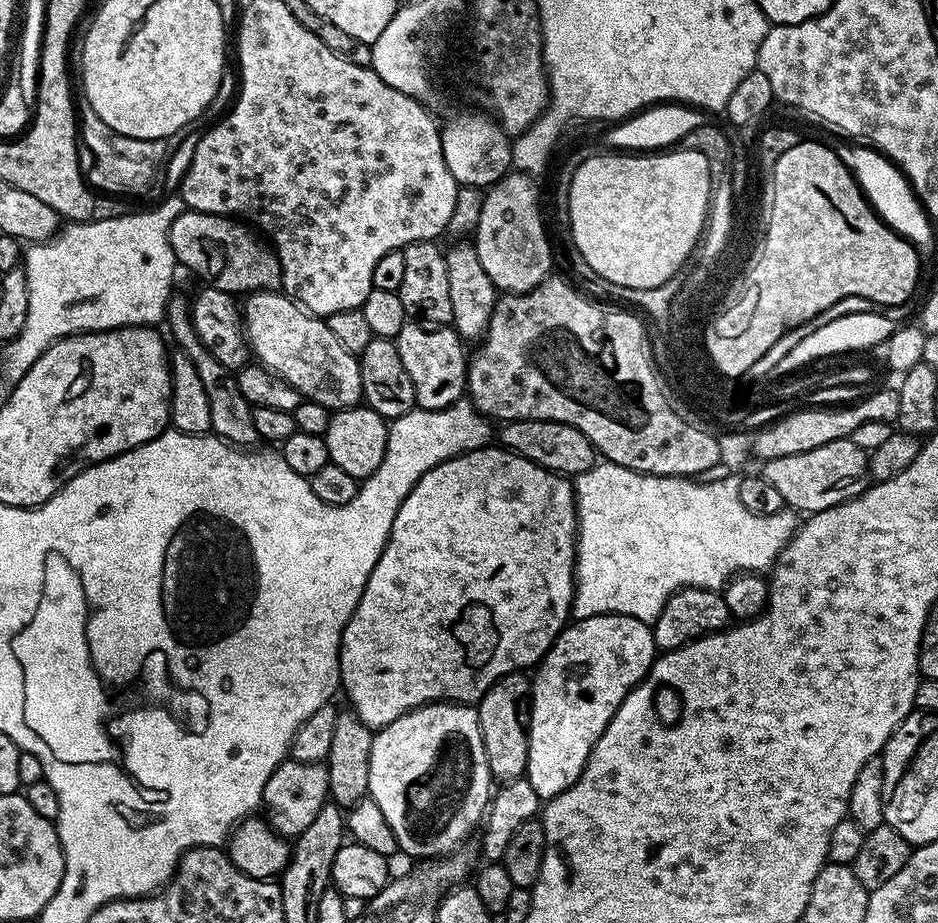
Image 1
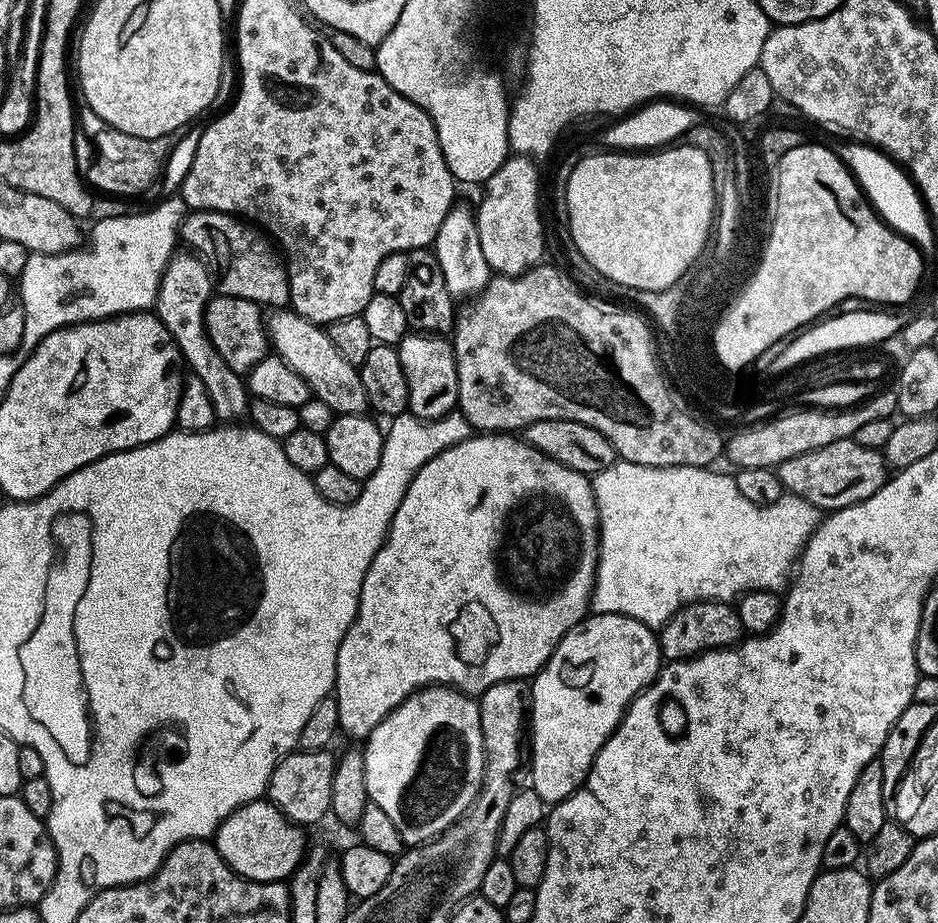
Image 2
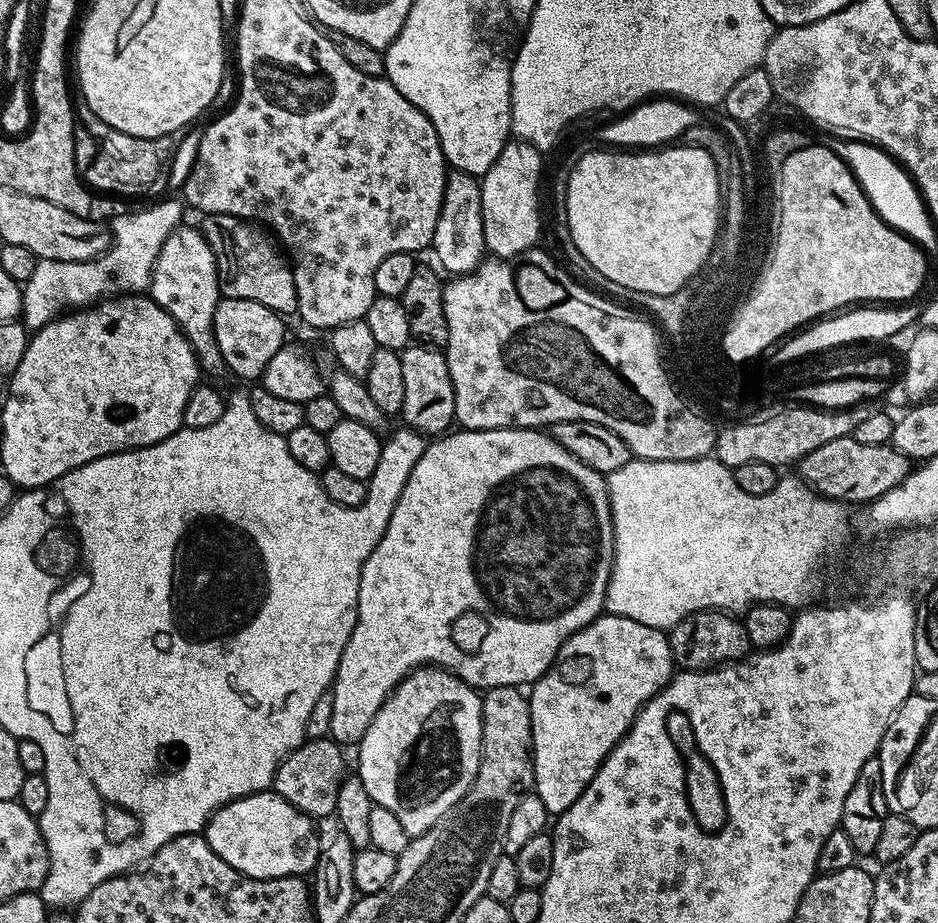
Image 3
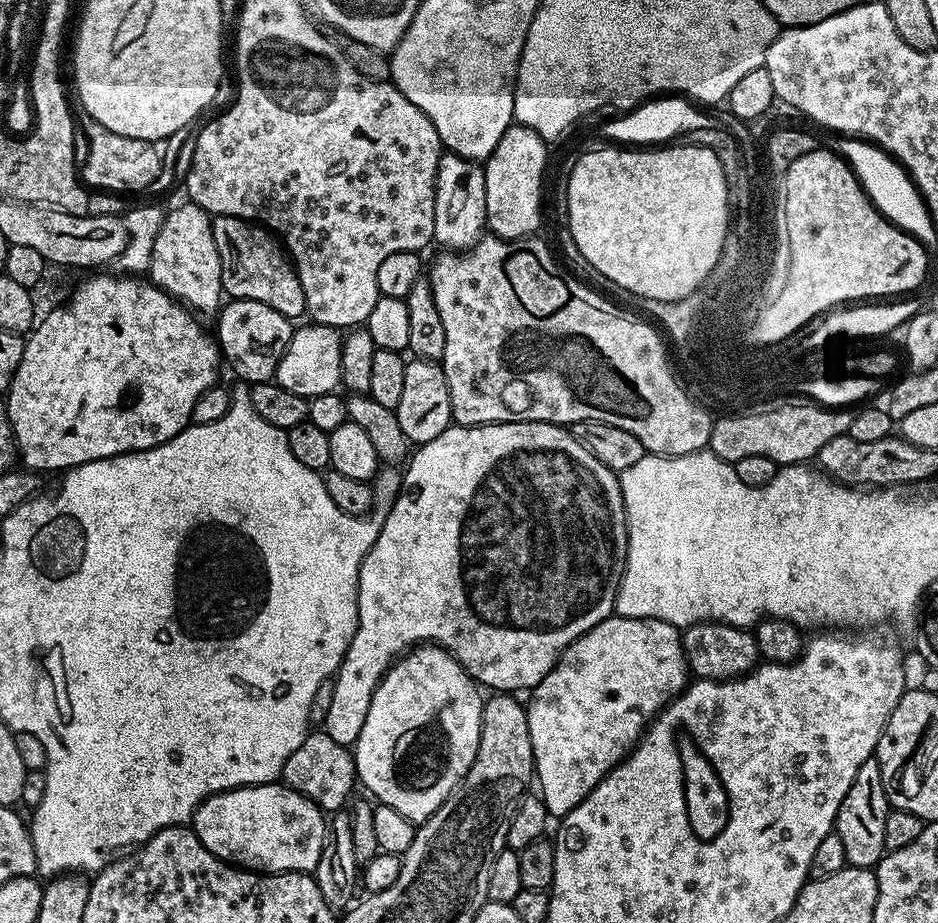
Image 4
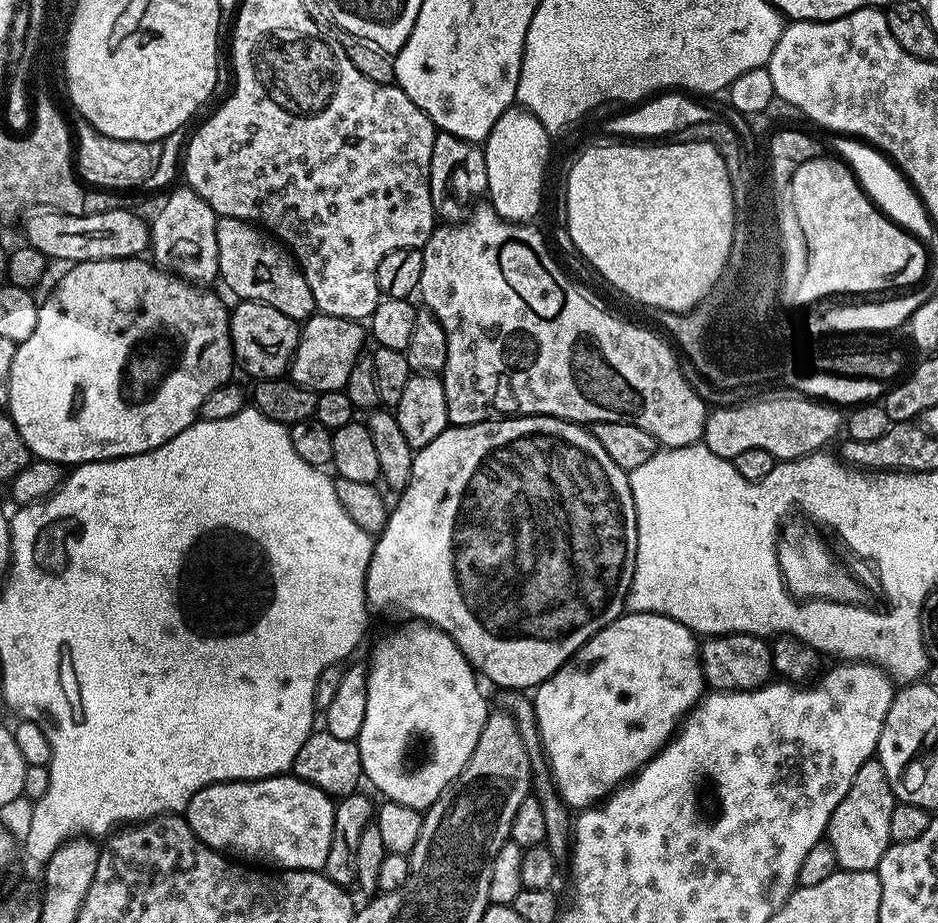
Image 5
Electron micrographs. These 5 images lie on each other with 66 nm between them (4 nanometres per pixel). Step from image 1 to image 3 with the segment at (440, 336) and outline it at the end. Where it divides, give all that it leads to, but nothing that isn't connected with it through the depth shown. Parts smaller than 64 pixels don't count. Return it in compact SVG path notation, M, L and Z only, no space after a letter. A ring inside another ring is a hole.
M413 343L400 352L400 357L406 389L406 402L402 402L400 411L403 423L428 438L447 433L453 427L456 411L454 386L450 382L450 370L443 351L427 344Z

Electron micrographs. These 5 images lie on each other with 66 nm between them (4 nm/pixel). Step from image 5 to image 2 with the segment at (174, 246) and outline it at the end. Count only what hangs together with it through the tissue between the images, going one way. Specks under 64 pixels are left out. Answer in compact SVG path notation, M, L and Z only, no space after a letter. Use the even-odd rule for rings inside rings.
M180 250L173 253L163 272L154 311L174 337L181 359L189 371L202 379L206 392L210 394L217 419L229 424L241 421L247 415L250 393L243 375L226 365L206 334L205 308L213 294L214 282L207 264L195 253Z

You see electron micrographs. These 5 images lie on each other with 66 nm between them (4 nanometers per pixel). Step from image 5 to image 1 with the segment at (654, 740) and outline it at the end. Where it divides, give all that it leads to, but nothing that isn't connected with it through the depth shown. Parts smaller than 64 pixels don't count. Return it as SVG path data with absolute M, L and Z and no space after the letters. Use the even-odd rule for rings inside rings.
M611 612L608 616L595 616L569 623L560 631L560 637L550 646L535 669L530 693L530 715L528 725L528 770L526 778L530 786L547 802L565 792L578 782L598 738L606 730L610 718L622 706L637 684L644 681L644 675L656 661L658 649L652 629L638 618L619 616Z

